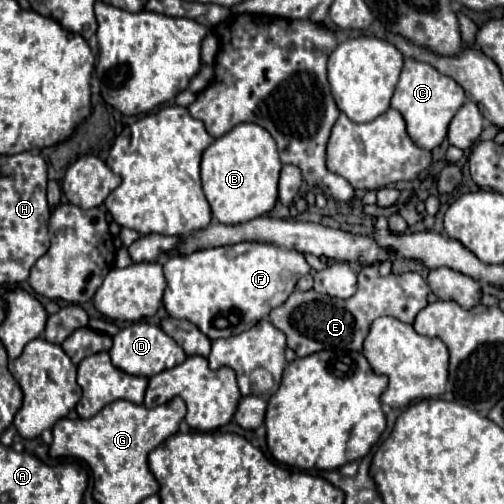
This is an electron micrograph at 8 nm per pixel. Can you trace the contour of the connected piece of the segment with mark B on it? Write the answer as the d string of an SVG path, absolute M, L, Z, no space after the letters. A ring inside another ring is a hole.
M240 123L230 133L218 137L202 155L202 187L212 215L224 225L248 223L266 215L278 201L280 157L272 135L256 123Z

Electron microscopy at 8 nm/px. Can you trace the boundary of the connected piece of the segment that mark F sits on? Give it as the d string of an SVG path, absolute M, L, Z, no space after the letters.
M242 241L234 245L198 249L186 255L170 255L162 267L168 281L164 291L164 307L168 315L194 323L212 341L220 337L234 337L246 329L252 329L274 307L282 305L296 289L296 281L310 271L310 265L298 251L282 249L264 241Z

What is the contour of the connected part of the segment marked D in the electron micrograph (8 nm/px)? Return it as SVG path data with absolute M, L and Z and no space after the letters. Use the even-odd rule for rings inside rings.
M138 321L122 327L114 335L114 345L110 349L110 357L114 367L122 369L128 375L140 375L140 377L152 377L156 373L162 373L166 369L172 369L180 365L186 359L186 353L176 345L172 337L168 337L158 325Z

